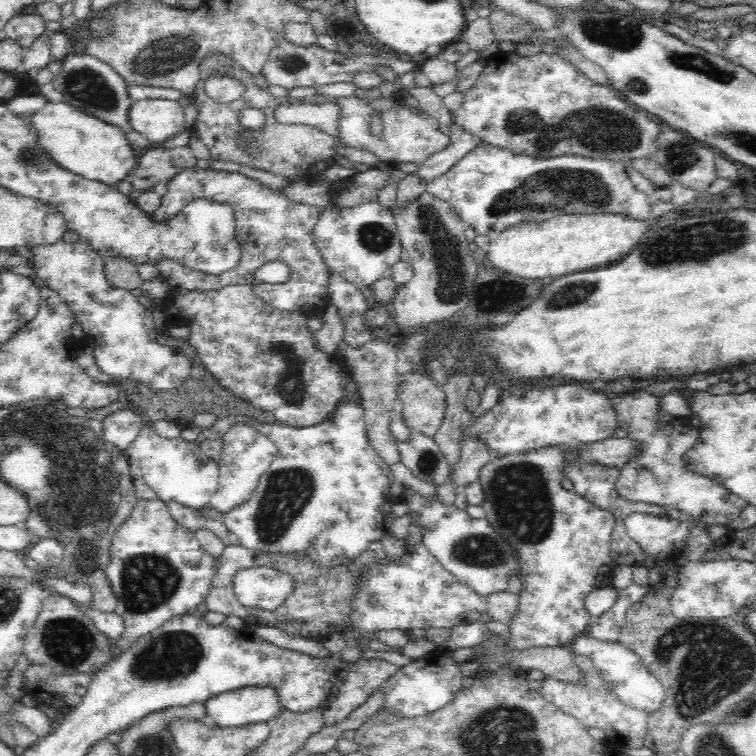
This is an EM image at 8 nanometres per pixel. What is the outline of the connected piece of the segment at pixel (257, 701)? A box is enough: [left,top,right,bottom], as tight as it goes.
[206,685,283,727]

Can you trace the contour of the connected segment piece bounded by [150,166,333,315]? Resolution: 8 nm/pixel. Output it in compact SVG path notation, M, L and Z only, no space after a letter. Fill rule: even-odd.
M198 167L182 170L168 184L161 204L150 218L158 224L174 218L195 198L208 199L218 204L229 204L235 220L235 239L239 244L240 259L238 266L218 275L204 275L175 263L168 258L158 258L154 267L159 277L171 288L185 290L220 290L224 286L249 285L263 302L283 311L295 310L305 315L323 314L329 306L331 279L333 272L328 269L316 248L313 230L321 215L321 208L290 202L285 194L270 187L260 186L257 182L235 172L218 172ZM281 261L288 267L288 278L282 284L256 282L256 272L270 262Z

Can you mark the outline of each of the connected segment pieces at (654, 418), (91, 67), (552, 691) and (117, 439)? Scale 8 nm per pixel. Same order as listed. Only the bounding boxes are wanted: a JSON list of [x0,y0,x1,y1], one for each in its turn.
[[610,390,747,526],[51,48,134,134],[538,656,647,749],[102,408,146,451]]

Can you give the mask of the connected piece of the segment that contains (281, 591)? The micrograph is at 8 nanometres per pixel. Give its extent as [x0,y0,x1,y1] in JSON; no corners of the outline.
[232,566,293,611]

